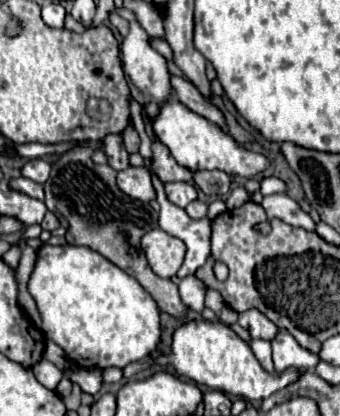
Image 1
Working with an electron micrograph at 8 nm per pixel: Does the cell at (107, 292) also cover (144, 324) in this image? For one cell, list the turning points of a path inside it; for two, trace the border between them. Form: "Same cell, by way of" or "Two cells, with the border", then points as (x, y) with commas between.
Same cell, by way of (121, 311)

